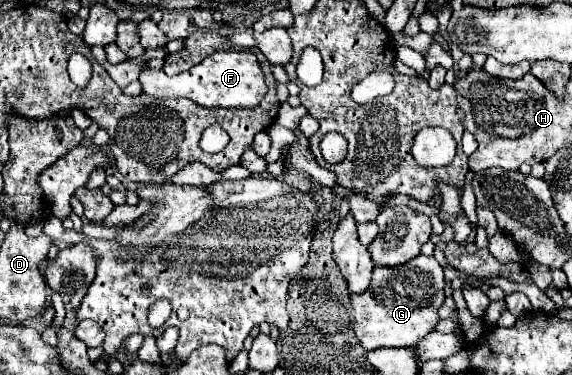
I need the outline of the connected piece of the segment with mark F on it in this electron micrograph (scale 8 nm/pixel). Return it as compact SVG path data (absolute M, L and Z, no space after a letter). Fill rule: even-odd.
M248 50L214 52L208 58L204 58L200 64L174 78L166 76L164 70L144 68L140 74L140 82L142 82L144 94L148 96L154 96L154 98L186 97L208 108L220 108L220 106L222 108L254 108L262 102L262 98L268 92L262 66L256 54Z

